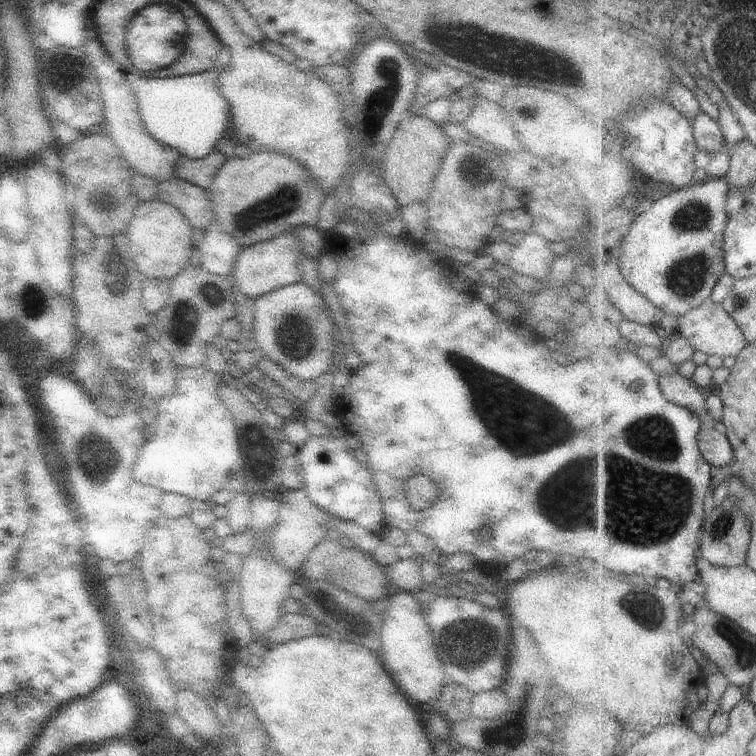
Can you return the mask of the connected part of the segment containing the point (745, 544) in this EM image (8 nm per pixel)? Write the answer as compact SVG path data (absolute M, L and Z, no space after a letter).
M728 496L721 505L714 508L707 517L703 531L700 558L721 567L739 567L747 564L749 550L753 542L753 522L739 507L734 497Z

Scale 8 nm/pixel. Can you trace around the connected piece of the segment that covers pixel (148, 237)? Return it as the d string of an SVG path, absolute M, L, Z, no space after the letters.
M158 198L140 203L130 221L130 254L139 271L151 279L174 280L193 255L193 224L173 204Z

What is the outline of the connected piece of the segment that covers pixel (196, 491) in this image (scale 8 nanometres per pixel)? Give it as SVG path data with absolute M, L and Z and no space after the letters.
M177 365L174 382L174 390L150 410L150 418L156 418L154 436L146 442L132 478L207 503L224 489L244 493L247 482L236 422L218 394L220 386L235 382L231 376L226 380L204 365L188 368Z

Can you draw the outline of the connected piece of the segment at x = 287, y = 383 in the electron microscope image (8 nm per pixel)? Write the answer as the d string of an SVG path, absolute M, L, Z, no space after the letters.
M266 356L262 357L257 366L266 376L273 378L288 394L298 398L300 402L308 403L310 398L316 393L315 384L311 380L302 380L292 376L281 364Z

